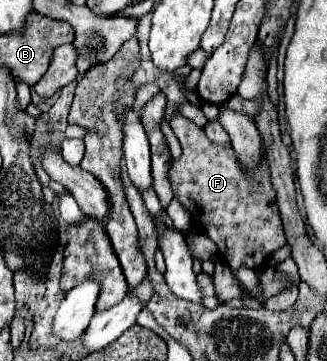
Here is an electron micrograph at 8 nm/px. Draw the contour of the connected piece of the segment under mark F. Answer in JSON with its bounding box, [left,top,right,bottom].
[169,114,287,272]

